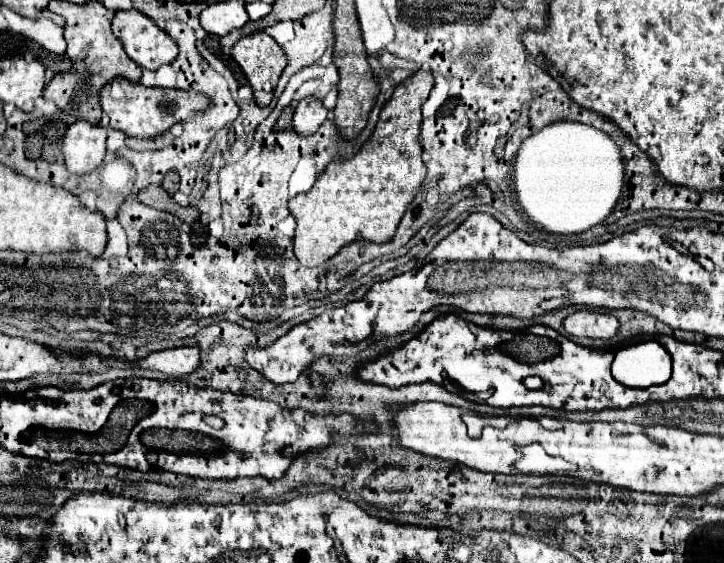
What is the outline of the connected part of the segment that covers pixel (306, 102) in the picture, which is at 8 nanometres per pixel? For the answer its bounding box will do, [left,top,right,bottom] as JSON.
[293,98,329,136]

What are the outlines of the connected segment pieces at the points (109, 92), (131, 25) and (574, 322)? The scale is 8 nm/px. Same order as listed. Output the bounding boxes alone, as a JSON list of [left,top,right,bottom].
[[101,78,209,138],[113,10,179,70],[563,310,619,340]]

